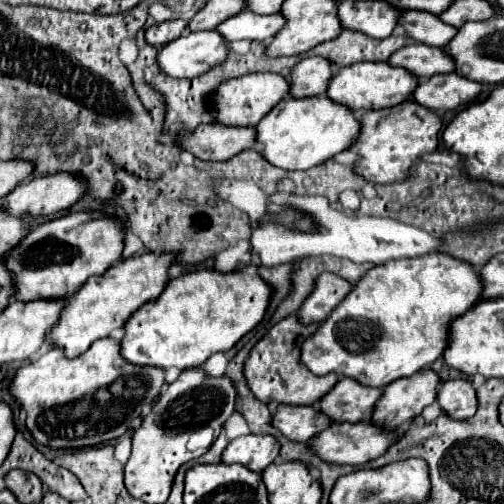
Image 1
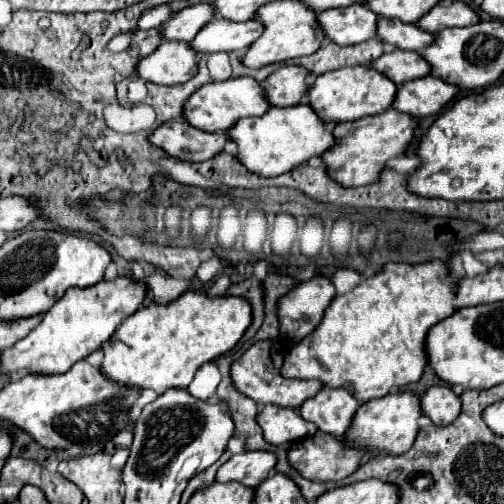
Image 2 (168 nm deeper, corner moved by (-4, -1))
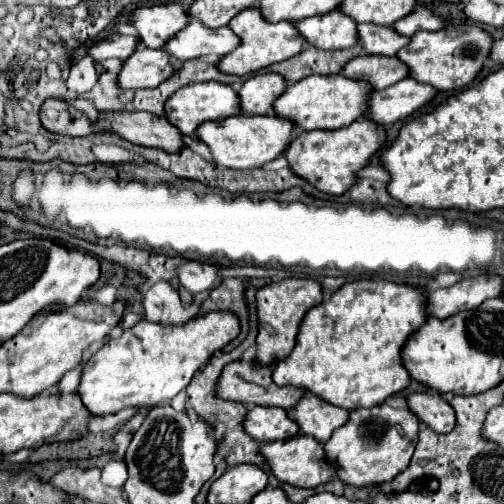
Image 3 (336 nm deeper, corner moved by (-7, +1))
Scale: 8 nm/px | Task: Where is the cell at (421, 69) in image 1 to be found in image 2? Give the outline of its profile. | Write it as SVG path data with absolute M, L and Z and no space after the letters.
M395 50L389 54L383 54L373 62L373 68L379 70L381 74L389 76L397 86L409 80L417 80L421 76L429 74L429 66L425 58L421 58L419 52L411 50Z

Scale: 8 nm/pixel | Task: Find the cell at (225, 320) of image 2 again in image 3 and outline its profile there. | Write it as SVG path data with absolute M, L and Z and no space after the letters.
M210 312L208 316L194 318L176 328L140 320L134 328L120 332L116 338L108 338L82 366L82 378L76 392L94 416L116 414L124 408L154 408L168 404L190 384L194 372L198 372L212 354L222 350L238 334L240 324L232 312Z

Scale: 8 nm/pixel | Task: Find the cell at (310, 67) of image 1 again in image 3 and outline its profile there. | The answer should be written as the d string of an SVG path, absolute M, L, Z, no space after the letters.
M256 74L238 90L242 114L272 114L272 102L284 92L286 80L278 74Z

